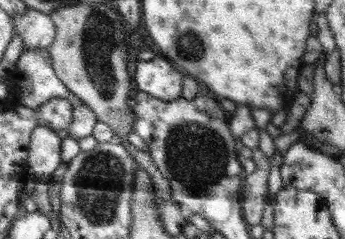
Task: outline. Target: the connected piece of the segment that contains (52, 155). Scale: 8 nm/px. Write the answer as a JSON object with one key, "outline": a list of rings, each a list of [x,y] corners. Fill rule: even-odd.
{"outline":[[[49,127],[35,128],[32,135],[29,164],[36,176],[51,175],[61,164],[61,138]]]}

